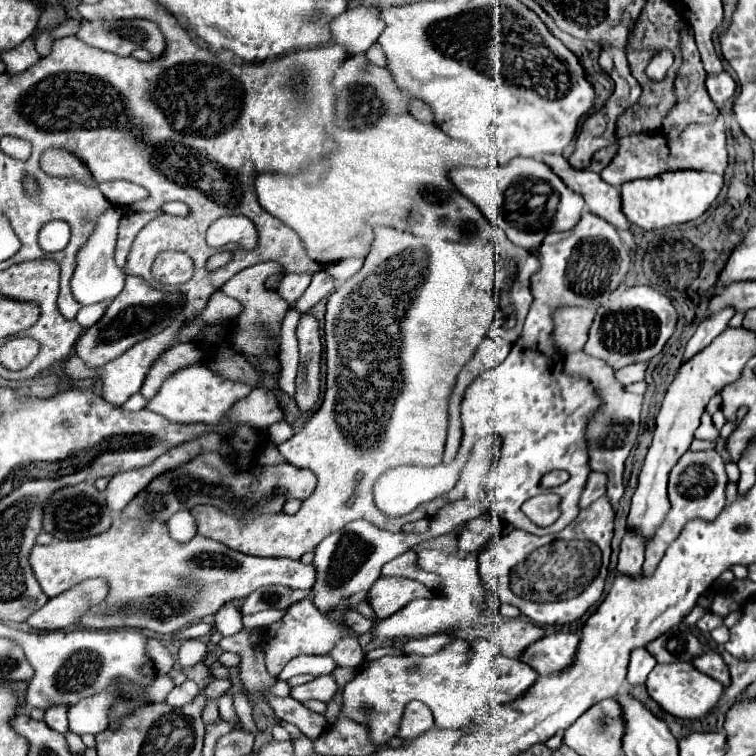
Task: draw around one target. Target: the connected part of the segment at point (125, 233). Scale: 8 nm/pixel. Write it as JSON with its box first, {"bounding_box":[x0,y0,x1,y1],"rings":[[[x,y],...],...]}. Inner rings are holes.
{"bounding_box":[114,213,156,267],"rings":[[[128,213],[122,217],[118,226],[116,251],[114,251],[114,259],[116,259],[118,267],[126,265],[126,257],[130,253],[130,247],[138,235],[138,231],[154,217],[156,217],[156,213]]]}

